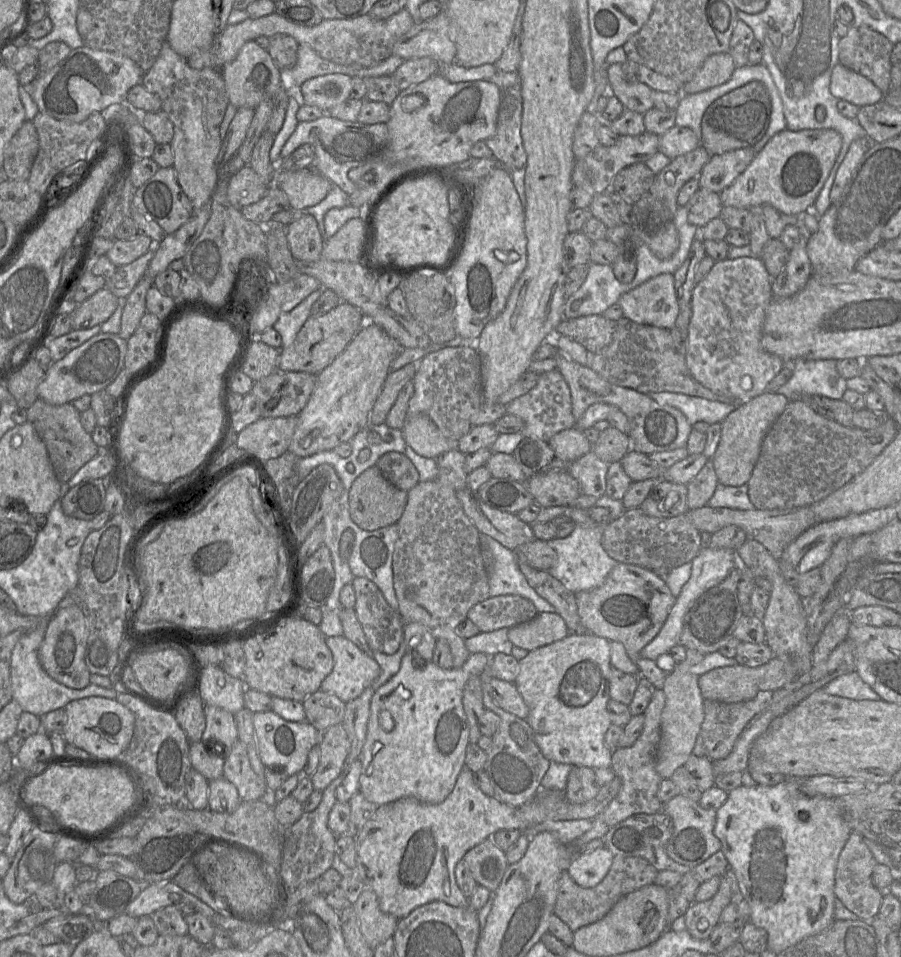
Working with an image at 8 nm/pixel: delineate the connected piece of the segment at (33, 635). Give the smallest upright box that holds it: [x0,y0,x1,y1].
[11,624,117,718]

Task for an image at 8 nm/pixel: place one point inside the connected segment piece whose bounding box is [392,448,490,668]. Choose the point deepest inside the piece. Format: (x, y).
(439, 573)

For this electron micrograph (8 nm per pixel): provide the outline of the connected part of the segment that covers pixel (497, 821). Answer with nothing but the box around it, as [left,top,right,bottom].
[356,766,528,919]

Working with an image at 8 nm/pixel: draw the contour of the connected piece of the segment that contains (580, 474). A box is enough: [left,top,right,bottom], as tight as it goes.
[567,450,608,498]

